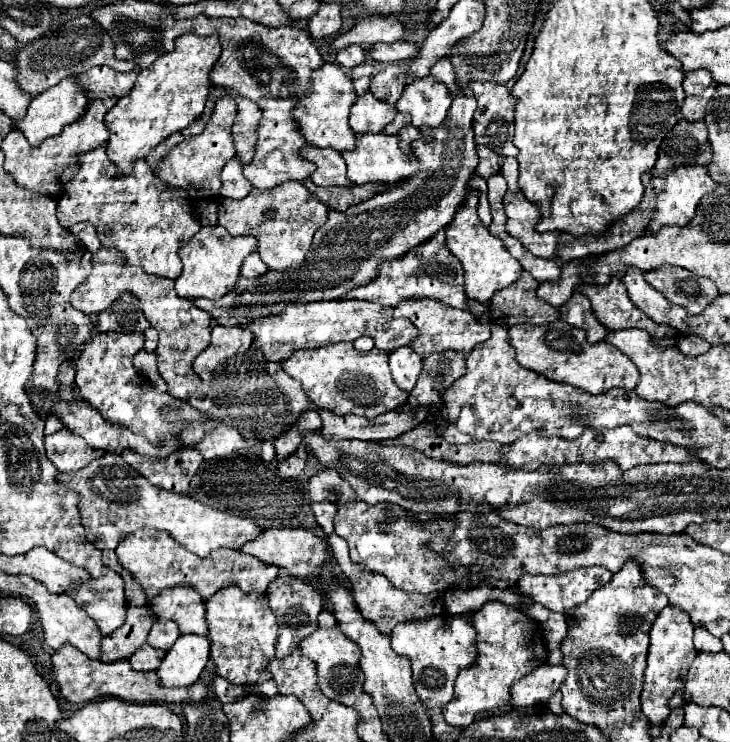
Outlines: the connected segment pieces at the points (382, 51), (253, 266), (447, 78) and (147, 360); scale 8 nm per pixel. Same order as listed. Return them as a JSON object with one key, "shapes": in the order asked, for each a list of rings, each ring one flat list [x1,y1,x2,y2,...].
{"shapes":[[[395,42,395,44,375,44,375,48,369,50,371,60,377,62,409,62,417,54,417,46,409,42]],[[257,252,247,256,247,260,243,262,243,268,241,268,241,276,245,276,245,278,259,278,265,272,267,272,267,266,263,264,263,260,259,258]],[[441,58,433,68,431,68,431,76,435,76,437,80,441,80,449,90,459,90,457,82,455,82,455,72,453,66,447,58]],[[145,350,137,352,133,364,135,364,135,368,137,368,147,380,151,380,151,384,155,386,157,392,167,392,167,384,161,380,159,370,157,370,157,356,155,356,155,352,145,352]]]}

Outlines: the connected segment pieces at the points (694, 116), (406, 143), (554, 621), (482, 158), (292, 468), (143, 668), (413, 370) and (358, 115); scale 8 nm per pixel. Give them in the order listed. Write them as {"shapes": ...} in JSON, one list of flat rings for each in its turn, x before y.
{"shapes":[[[697,96,685,98,683,108,681,108,683,116,689,118,689,120,703,120,703,116,705,116,705,102,707,102,705,98,697,98]],[[405,126,405,128,401,128,399,130,399,140,401,140,401,148,403,148,403,152,411,152,411,142,415,140,415,138,425,137,428,142,431,142,432,139,429,136,421,136,421,132,415,128,415,126]],[[551,614,547,618,547,622,541,622,541,636,545,640,547,646,547,664,559,664,563,660,563,654,559,650,561,640,567,636,567,622,565,622,565,614]],[[479,146,479,166,477,166,477,174,483,178,489,178,493,174,499,172,499,156,487,148,487,146]],[[299,444,299,448,287,460,277,462,277,470,283,476,297,476,305,468,305,462,307,462,307,448,303,444]],[[143,644,143,648,139,648,131,658,129,658,129,664,131,668,135,668,137,672,149,672,149,670,155,670,161,660,163,660,165,652,163,650,157,650,149,644]],[[403,346,389,354,389,368,393,372,395,384,401,390,409,392,415,386,417,376,421,372,421,358,415,356,415,352,411,352,409,346]],[[367,92,363,96,357,96,355,104,351,106,349,126,353,128,353,132,381,132,389,122,393,122,395,114,395,110]]]}

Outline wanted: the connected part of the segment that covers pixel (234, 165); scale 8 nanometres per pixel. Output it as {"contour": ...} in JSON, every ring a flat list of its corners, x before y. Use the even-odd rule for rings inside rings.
{"contour":[[237,158,229,160,223,168,223,174,221,174,221,180,223,180,223,186,219,190,219,194,223,198,231,198,231,200,241,200,249,194,249,190,253,188,249,184,249,180,241,174,243,172,243,166,239,164]]}

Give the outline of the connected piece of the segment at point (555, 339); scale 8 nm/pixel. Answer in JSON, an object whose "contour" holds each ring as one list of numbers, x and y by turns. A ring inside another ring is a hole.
{"contour":[[563,320,543,326,515,324,509,328,509,344,515,348,515,358,523,368,539,372,551,382,571,384,589,394,603,394,609,388,635,390,639,382,637,366,623,352,607,342,589,344,583,330,571,328]]}

